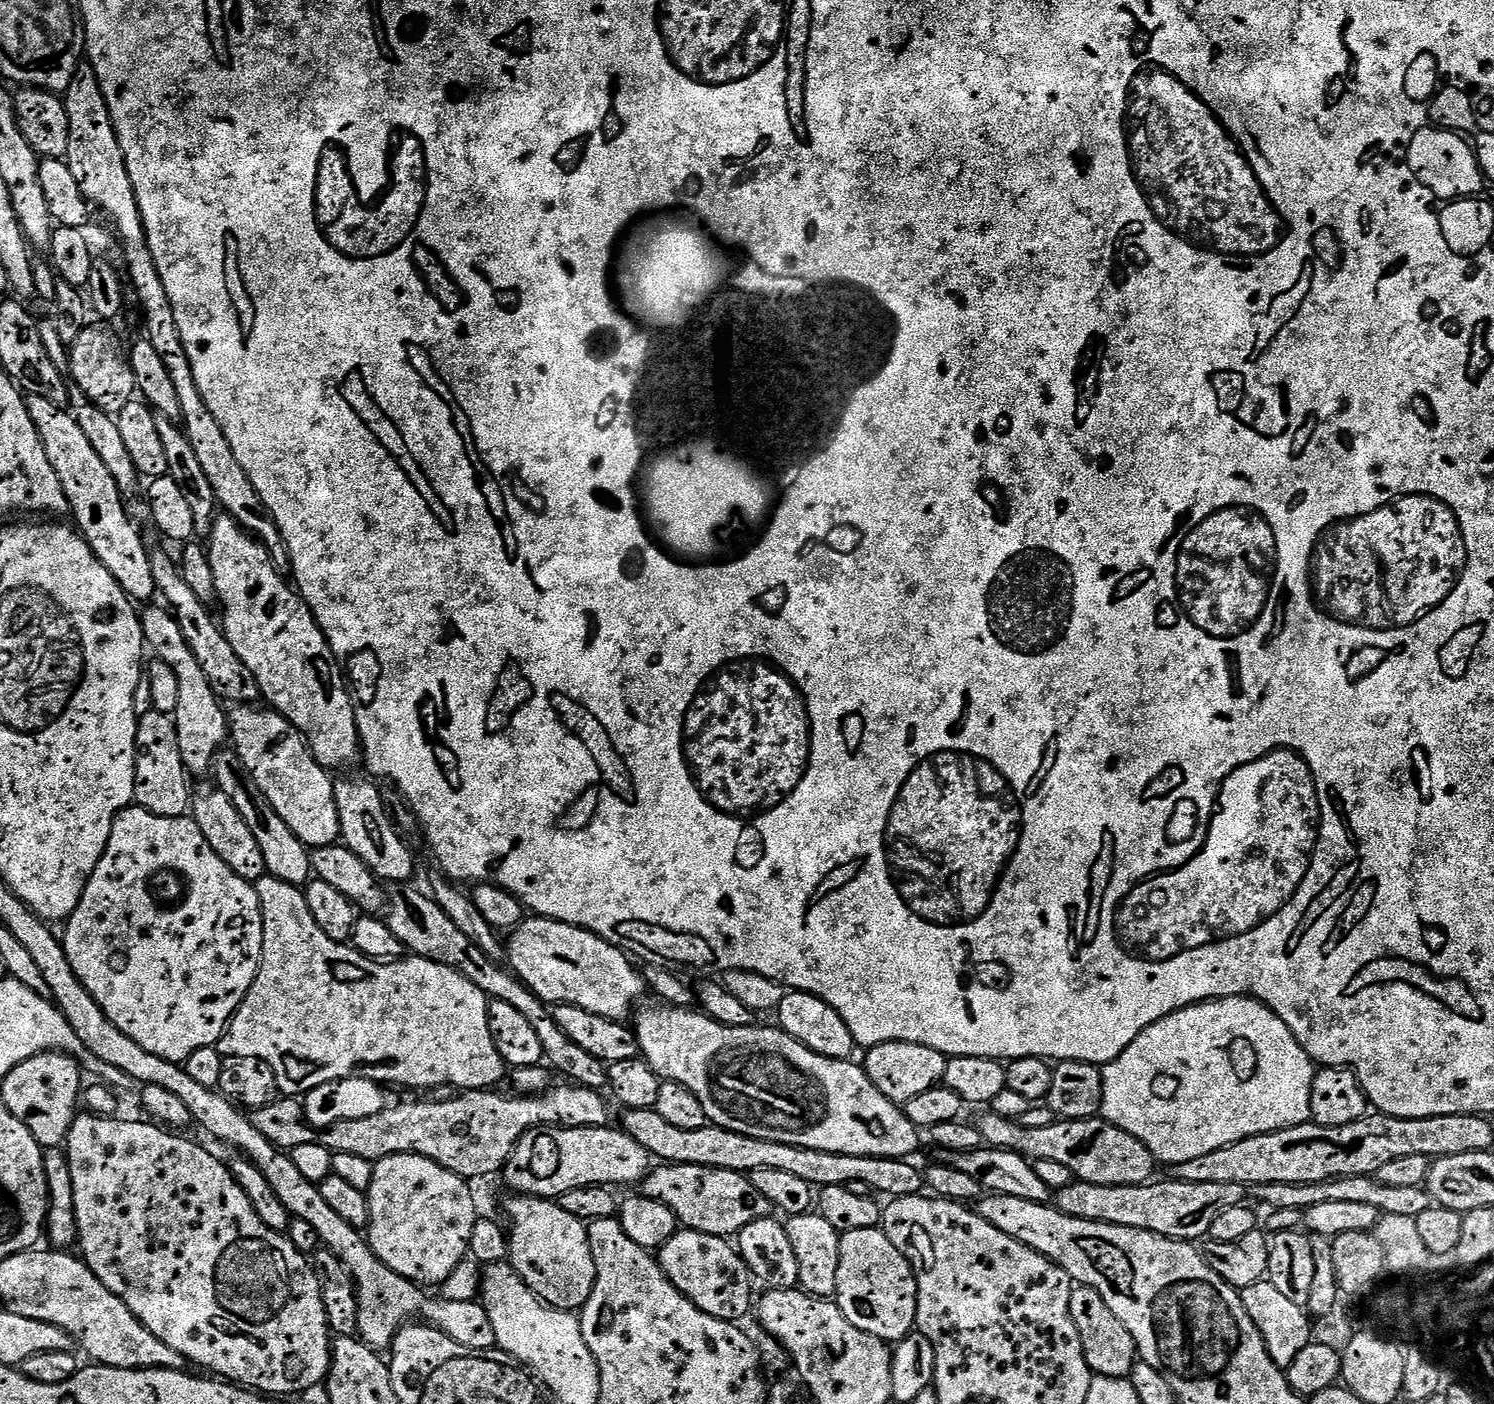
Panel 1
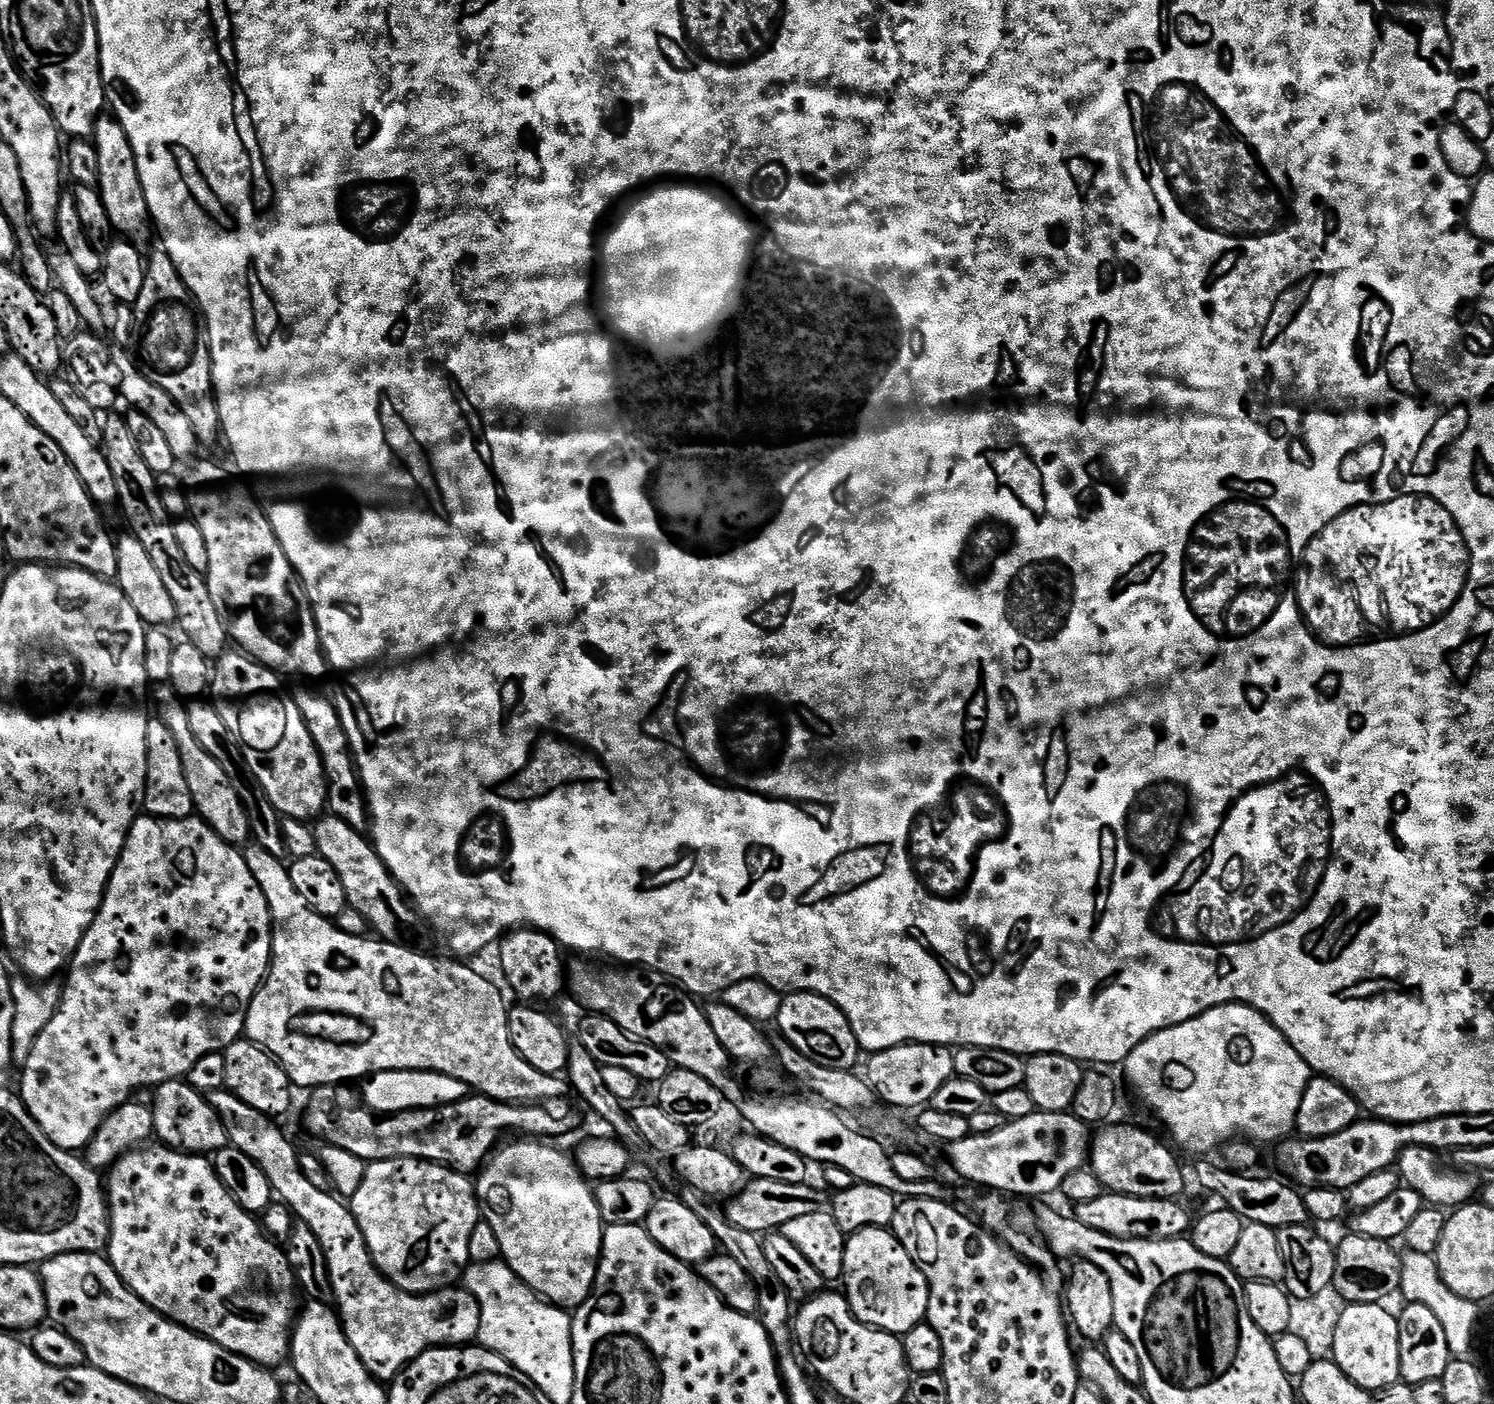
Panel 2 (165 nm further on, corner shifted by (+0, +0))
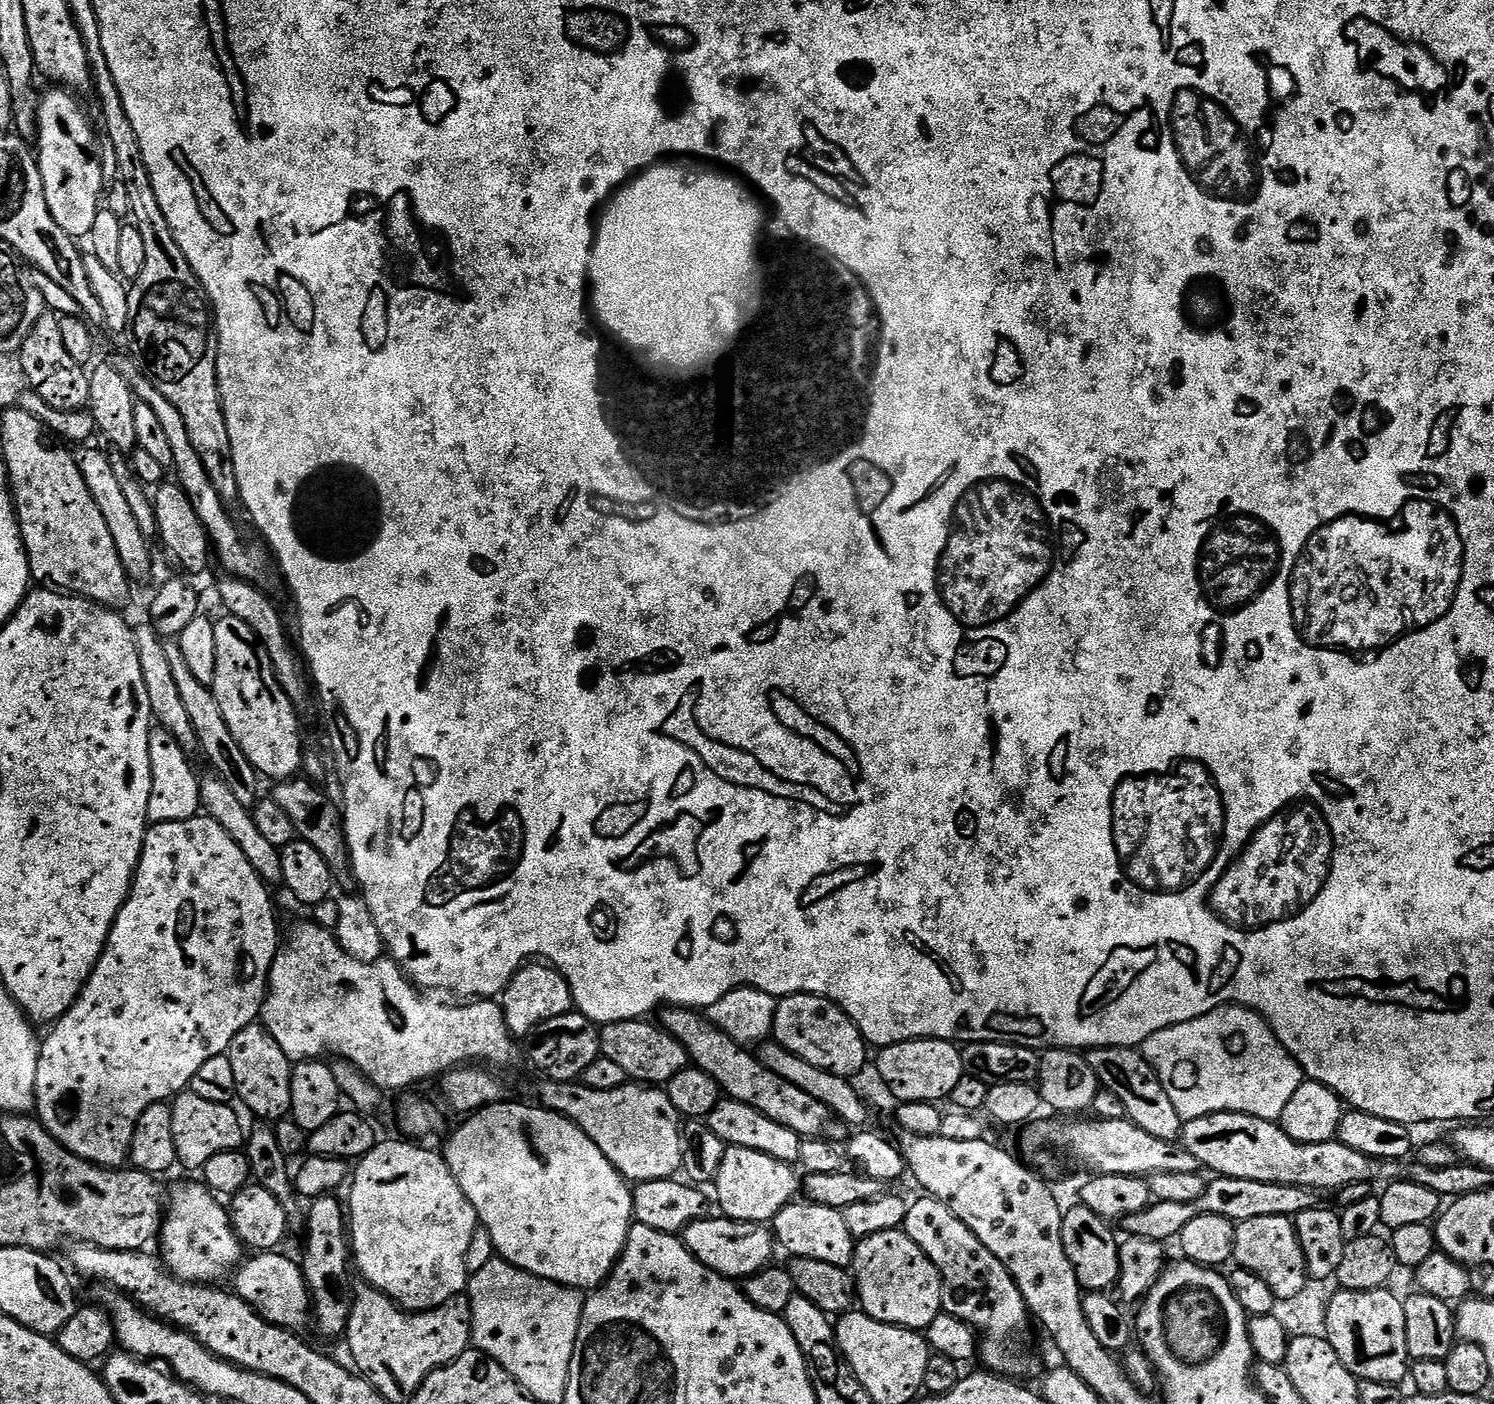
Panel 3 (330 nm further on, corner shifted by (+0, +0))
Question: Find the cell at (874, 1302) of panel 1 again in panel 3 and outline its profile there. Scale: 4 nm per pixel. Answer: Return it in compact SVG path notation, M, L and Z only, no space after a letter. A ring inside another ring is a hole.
M903 1230L874 1234L856 1245L854 1292L859 1307L878 1322L927 1330L942 1314L946 1289L940 1271Z

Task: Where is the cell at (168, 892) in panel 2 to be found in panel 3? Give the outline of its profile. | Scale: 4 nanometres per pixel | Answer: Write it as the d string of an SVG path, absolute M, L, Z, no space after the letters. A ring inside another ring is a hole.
M197 814L188 820L182 822L166 822L165 824L152 824L149 827L146 838L144 839L144 849L140 855L140 861L136 867L136 876L132 879L132 889L128 892L126 902L122 906L122 910L118 910L118 918L112 923L112 929L108 935L106 946L102 950L102 954L98 958L98 962L94 966L94 970L90 974L90 978L84 983L84 989L80 991L80 996L70 1006L70 1010L62 1017L61 1020L55 1021L51 1025L48 1037L43 1037L40 1046L40 1057L38 1058L38 1078L34 1078L34 1090L36 1091L36 1107L35 1115L38 1117L44 1129L62 1145L68 1148L76 1156L82 1157L83 1160L89 1160L91 1164L99 1164L102 1168L119 1169L120 1164L129 1159L132 1151L132 1139L136 1133L136 1123L138 1118L142 1118L144 1111L155 1104L163 1104L171 1101L177 1094L185 1091L191 1085L194 1074L198 1074L198 1069L205 1062L210 1062L210 1058L225 1055L230 1046L230 1042L234 1042L234 1034L238 1034L238 1030L242 1030L246 1026L257 1023L258 1017L261 1015L264 1006L264 997L268 991L268 971L272 969L272 964L276 961L276 953L278 951L278 940L276 944L276 912L272 909L272 900L268 897L269 885L254 870L254 866L250 866L250 862L246 858L246 854L242 854L242 850L238 846L238 842L234 842L234 838L230 838L230 834L226 834L226 830L222 830L222 826L218 826L218 822L213 820L207 814Z

